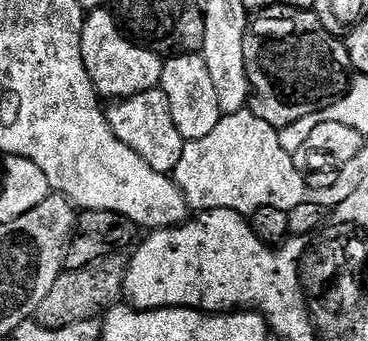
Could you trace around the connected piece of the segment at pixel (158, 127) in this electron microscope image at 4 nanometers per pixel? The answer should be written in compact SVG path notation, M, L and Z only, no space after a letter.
M160 87L152 88L146 92L139 92L134 96L126 96L108 105L107 115L111 130L119 138L119 142L127 142L151 170L159 170L172 174L175 166L179 166L179 158L183 158L183 146L186 137L181 137L182 129L171 118L171 106L167 102L165 93Z

